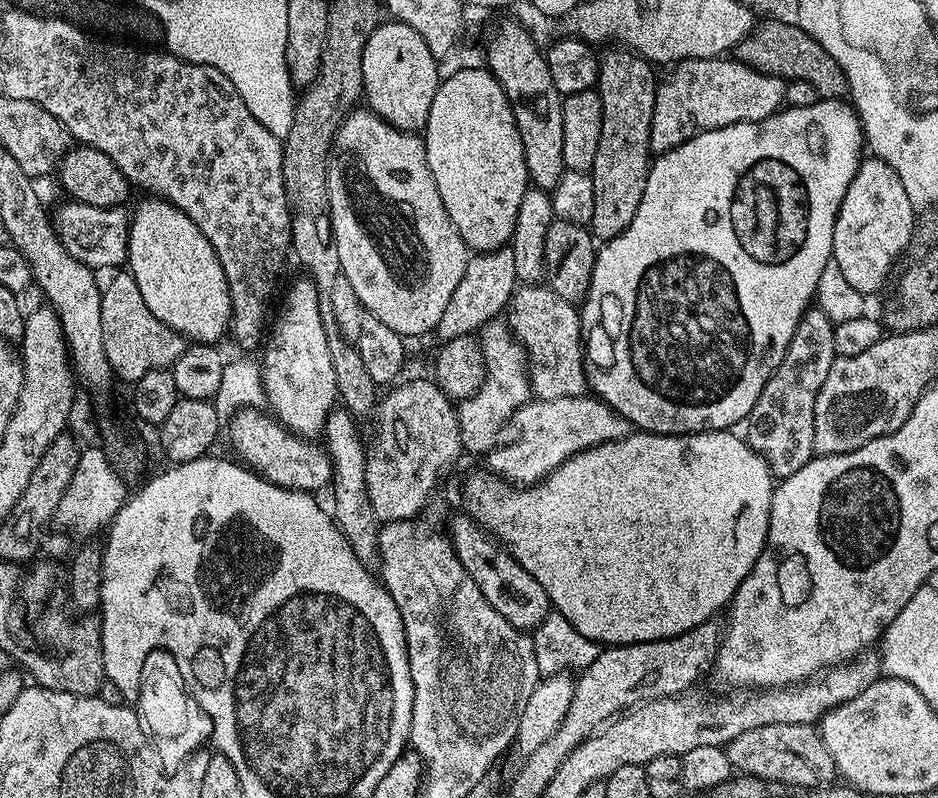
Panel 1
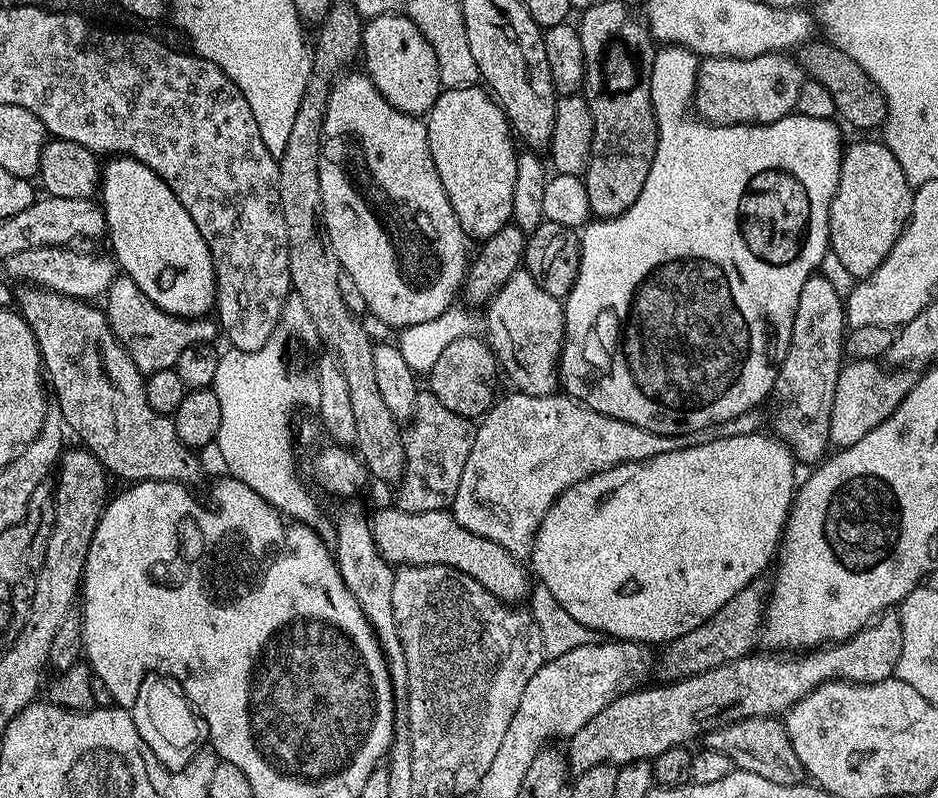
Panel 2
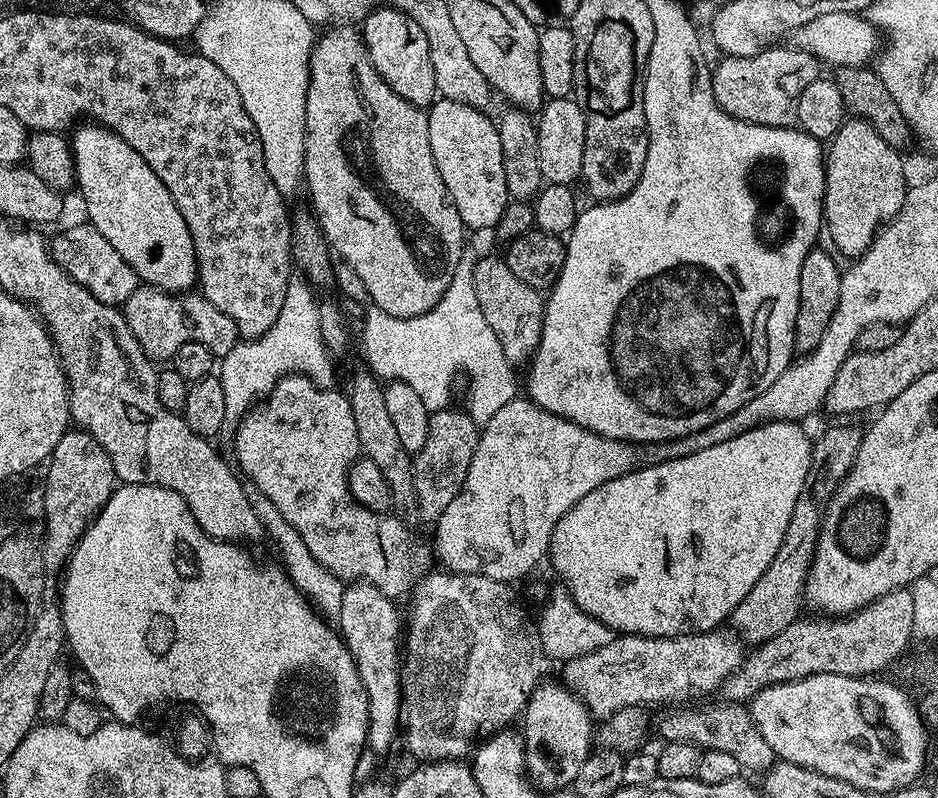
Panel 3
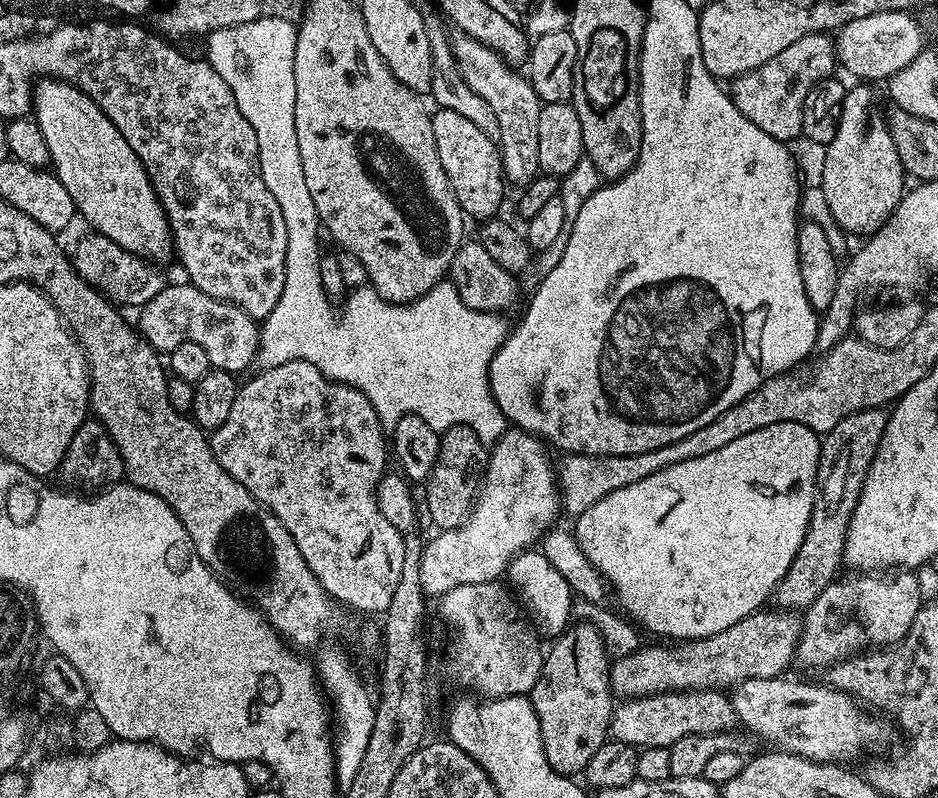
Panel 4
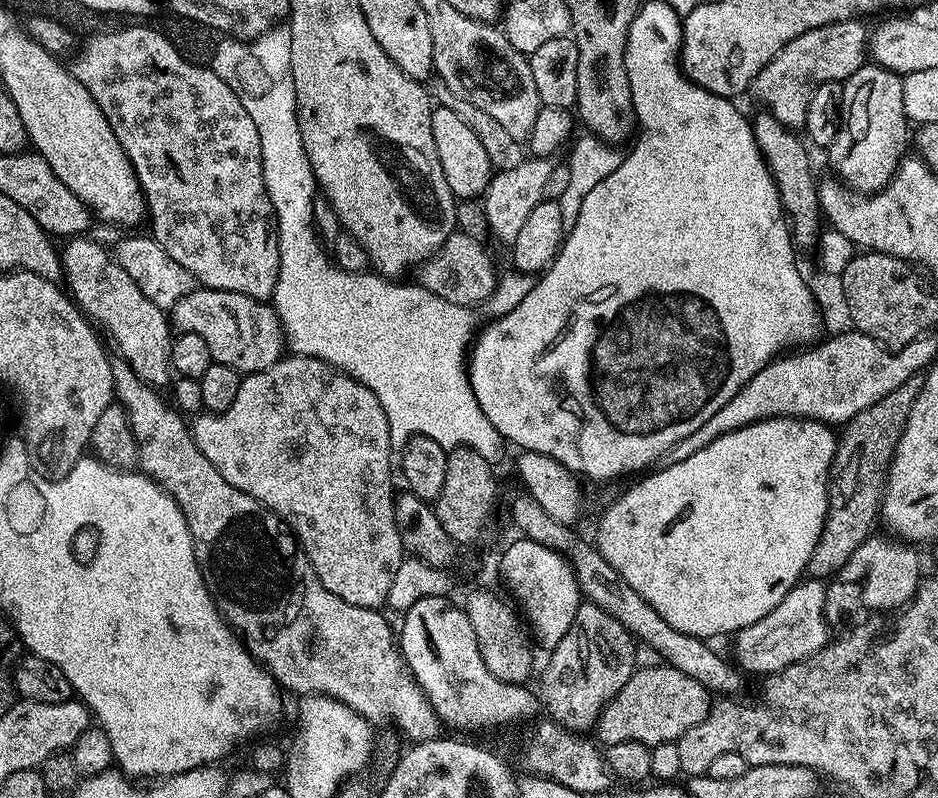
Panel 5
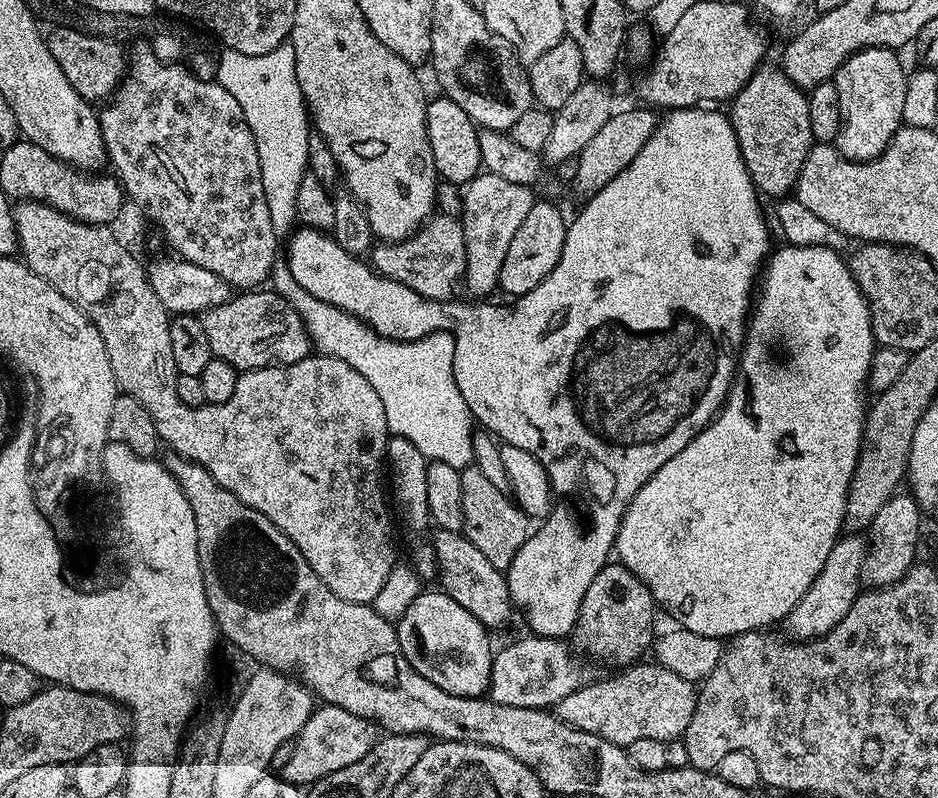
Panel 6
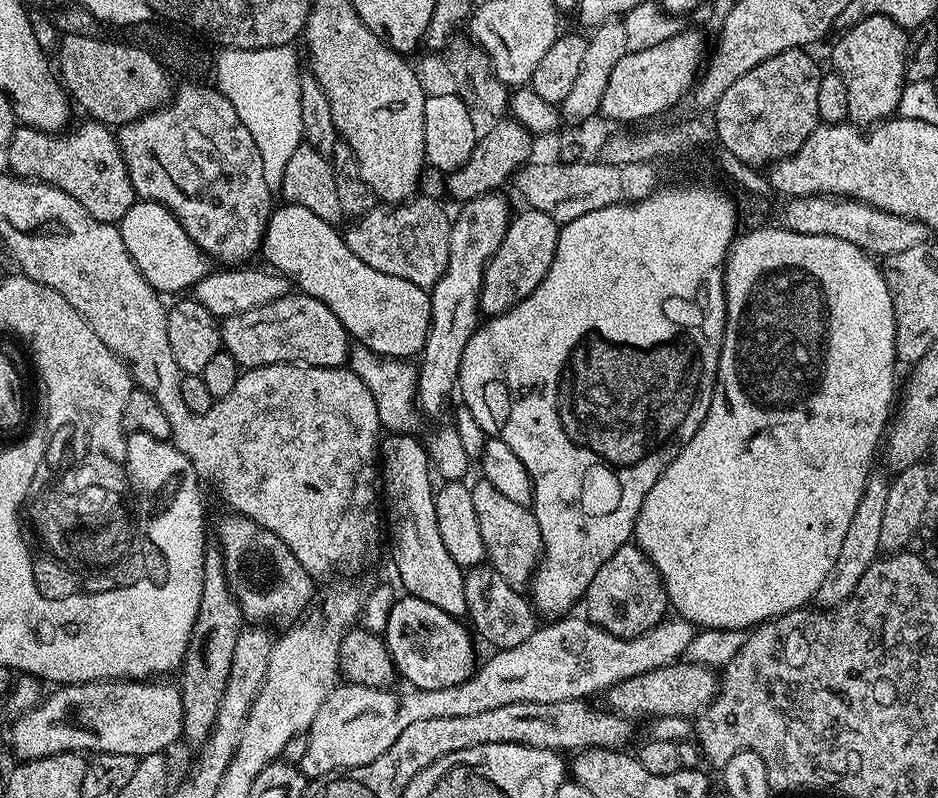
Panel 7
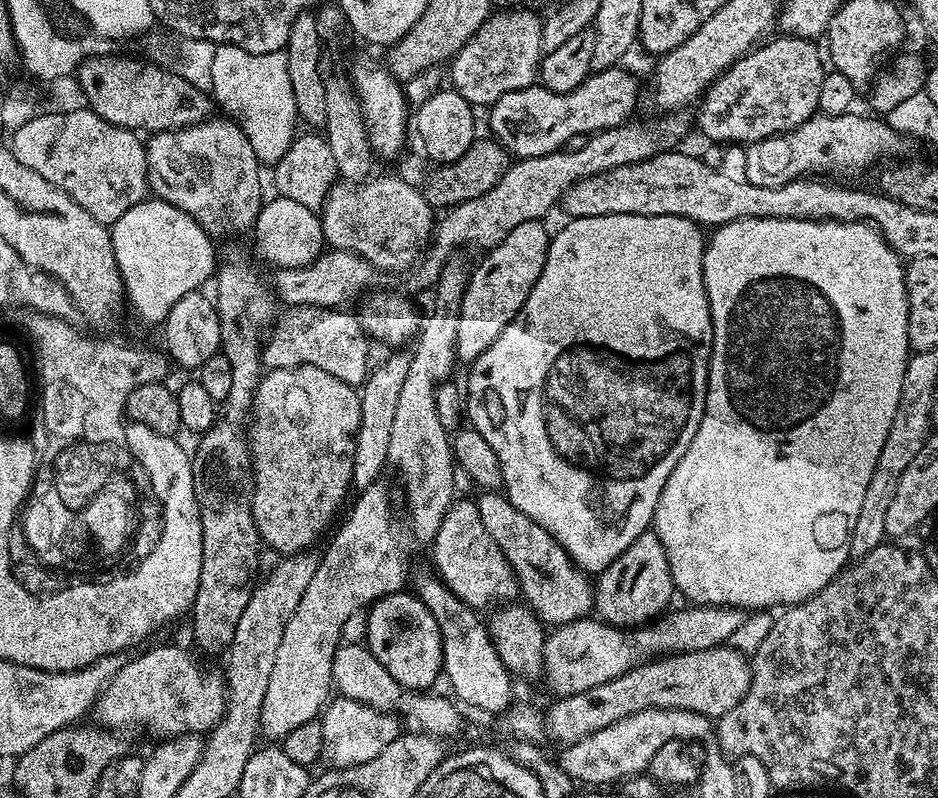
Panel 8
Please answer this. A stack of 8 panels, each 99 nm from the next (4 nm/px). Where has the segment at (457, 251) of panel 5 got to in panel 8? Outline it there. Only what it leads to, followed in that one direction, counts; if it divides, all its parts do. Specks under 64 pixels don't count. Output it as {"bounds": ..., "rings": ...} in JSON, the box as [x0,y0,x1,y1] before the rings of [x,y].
{"bounds":[318,174,434,273],"rings":[[[376,174],[357,184],[335,183],[329,190],[328,197],[325,198],[318,215],[329,249],[338,252],[352,252],[356,256],[361,256],[381,273],[404,271],[407,273],[409,270],[415,269],[422,253],[429,247],[434,236],[434,210],[426,202],[423,191],[414,186],[406,186],[406,182],[399,180],[395,174],[388,174],[388,176]]]}

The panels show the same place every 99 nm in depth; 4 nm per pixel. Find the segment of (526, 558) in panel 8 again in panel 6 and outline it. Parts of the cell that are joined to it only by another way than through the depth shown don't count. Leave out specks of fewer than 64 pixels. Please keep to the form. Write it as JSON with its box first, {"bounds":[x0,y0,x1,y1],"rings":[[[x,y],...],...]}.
{"bounds":[461,466,530,573],"rings":[[[474,466],[461,471],[462,478],[462,514],[464,527],[462,535],[494,566],[498,571],[507,573],[510,562],[514,562],[514,554],[518,554],[521,546],[527,542],[530,535],[530,519],[519,507],[516,501],[509,498],[505,492],[498,490]]]}

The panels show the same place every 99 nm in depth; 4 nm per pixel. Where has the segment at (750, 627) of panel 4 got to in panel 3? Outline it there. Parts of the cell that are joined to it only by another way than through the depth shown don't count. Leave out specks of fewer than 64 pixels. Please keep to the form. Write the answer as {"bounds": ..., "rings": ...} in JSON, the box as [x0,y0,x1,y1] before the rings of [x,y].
{"bounds":[562,631,746,718],"rings":[[[724,631],[691,632],[685,636],[620,634],[601,649],[569,659],[563,665],[562,683],[583,700],[596,718],[607,718],[626,708],[684,700],[715,688],[717,691],[736,673],[746,655],[746,645],[739,635]]]}

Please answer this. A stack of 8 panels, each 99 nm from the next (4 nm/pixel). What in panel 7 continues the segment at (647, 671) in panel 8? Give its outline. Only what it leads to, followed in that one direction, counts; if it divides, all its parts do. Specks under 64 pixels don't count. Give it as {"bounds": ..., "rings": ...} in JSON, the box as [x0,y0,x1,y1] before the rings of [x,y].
{"bounds":[606,662,718,718],"rings":[[[677,662],[618,682],[613,688],[608,689],[606,699],[607,707],[618,716],[699,718],[716,701],[717,691],[718,676],[713,669],[707,668],[705,664]]]}

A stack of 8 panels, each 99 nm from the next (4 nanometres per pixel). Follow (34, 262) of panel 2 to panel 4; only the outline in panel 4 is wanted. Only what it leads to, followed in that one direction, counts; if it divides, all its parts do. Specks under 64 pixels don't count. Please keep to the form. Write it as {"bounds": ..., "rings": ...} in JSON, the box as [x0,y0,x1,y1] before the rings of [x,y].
{"bounds":[70,234,166,310],"rings":[[[99,234],[91,235],[84,236],[77,242],[76,249],[71,249],[70,259],[80,277],[93,288],[100,289],[109,300],[120,306],[133,304],[133,309],[139,310],[165,288],[166,279],[156,269],[159,267],[155,263],[130,254],[130,250],[122,250],[122,246],[110,238]]]}

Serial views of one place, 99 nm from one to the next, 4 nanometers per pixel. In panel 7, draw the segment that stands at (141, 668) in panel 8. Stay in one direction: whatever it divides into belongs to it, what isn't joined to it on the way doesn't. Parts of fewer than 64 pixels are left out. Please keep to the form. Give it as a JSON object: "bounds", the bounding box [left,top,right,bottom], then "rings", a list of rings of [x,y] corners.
{"bounds":[12,679,184,761],"rings":[[[163,679],[151,680],[92,680],[88,684],[66,684],[45,695],[28,712],[21,712],[12,724],[12,752],[17,761],[37,760],[63,752],[81,754],[126,754],[141,757],[164,754],[168,747],[184,734],[184,714],[180,689]]]}

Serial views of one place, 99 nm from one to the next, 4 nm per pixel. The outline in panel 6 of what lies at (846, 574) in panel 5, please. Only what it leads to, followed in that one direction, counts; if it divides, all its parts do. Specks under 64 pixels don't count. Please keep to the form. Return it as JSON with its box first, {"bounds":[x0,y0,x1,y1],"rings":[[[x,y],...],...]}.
{"bounds":[862,494,922,588],"rings":[[[897,494],[891,496],[874,514],[874,522],[866,536],[864,550],[864,571],[862,580],[865,585],[874,588],[883,588],[885,584],[893,584],[904,577],[917,563],[914,556],[914,546],[920,538],[919,522],[922,513],[911,494]]]}

